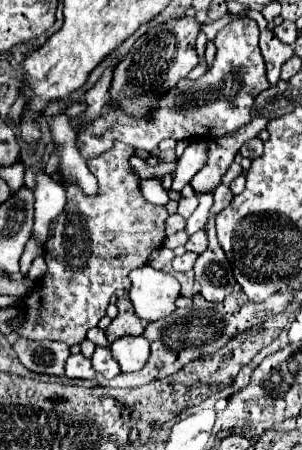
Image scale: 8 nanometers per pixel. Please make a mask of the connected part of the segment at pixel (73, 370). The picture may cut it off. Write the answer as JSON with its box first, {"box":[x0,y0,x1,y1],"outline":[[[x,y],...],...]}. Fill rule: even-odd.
{"box":[66,354,96,378],"outline":[[[70,354],[66,360],[66,376],[68,378],[94,378],[96,370],[92,368],[92,360],[78,354]]]}

